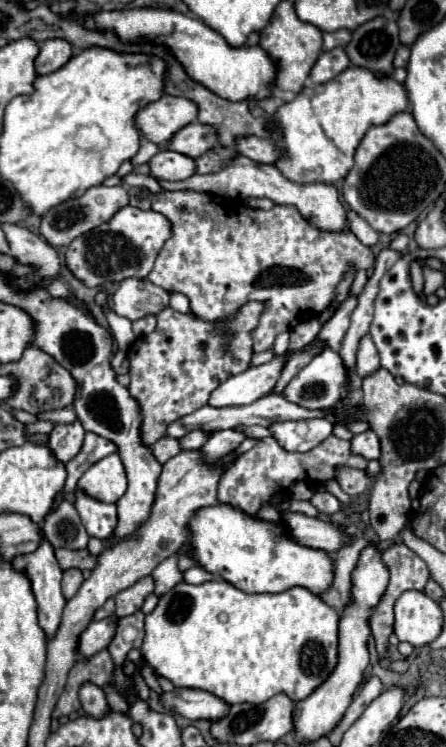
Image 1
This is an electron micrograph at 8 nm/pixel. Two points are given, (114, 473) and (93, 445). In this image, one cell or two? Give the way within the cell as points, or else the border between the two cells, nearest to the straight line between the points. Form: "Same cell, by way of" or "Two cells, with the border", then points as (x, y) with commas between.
Two cells, with the border (76, 490), (77, 481), (79, 481), (81, 475), (91, 465), (118, 452)

